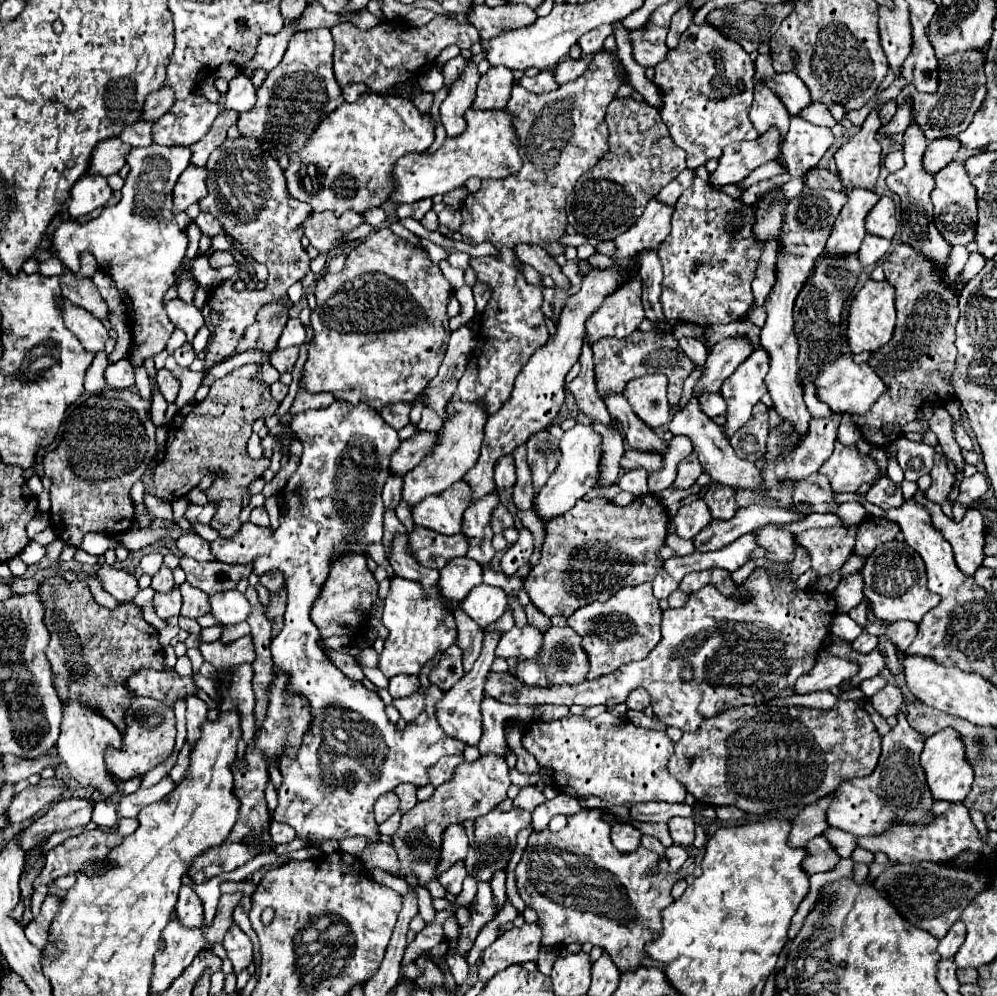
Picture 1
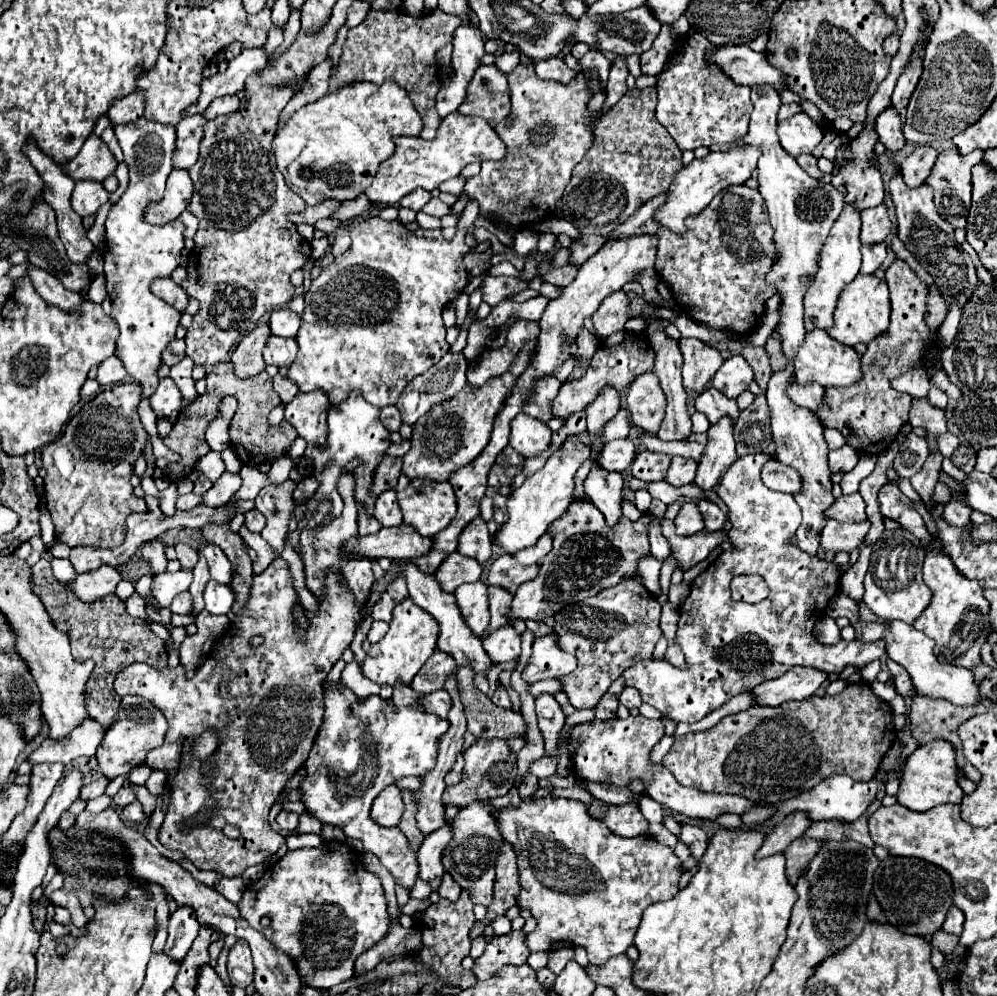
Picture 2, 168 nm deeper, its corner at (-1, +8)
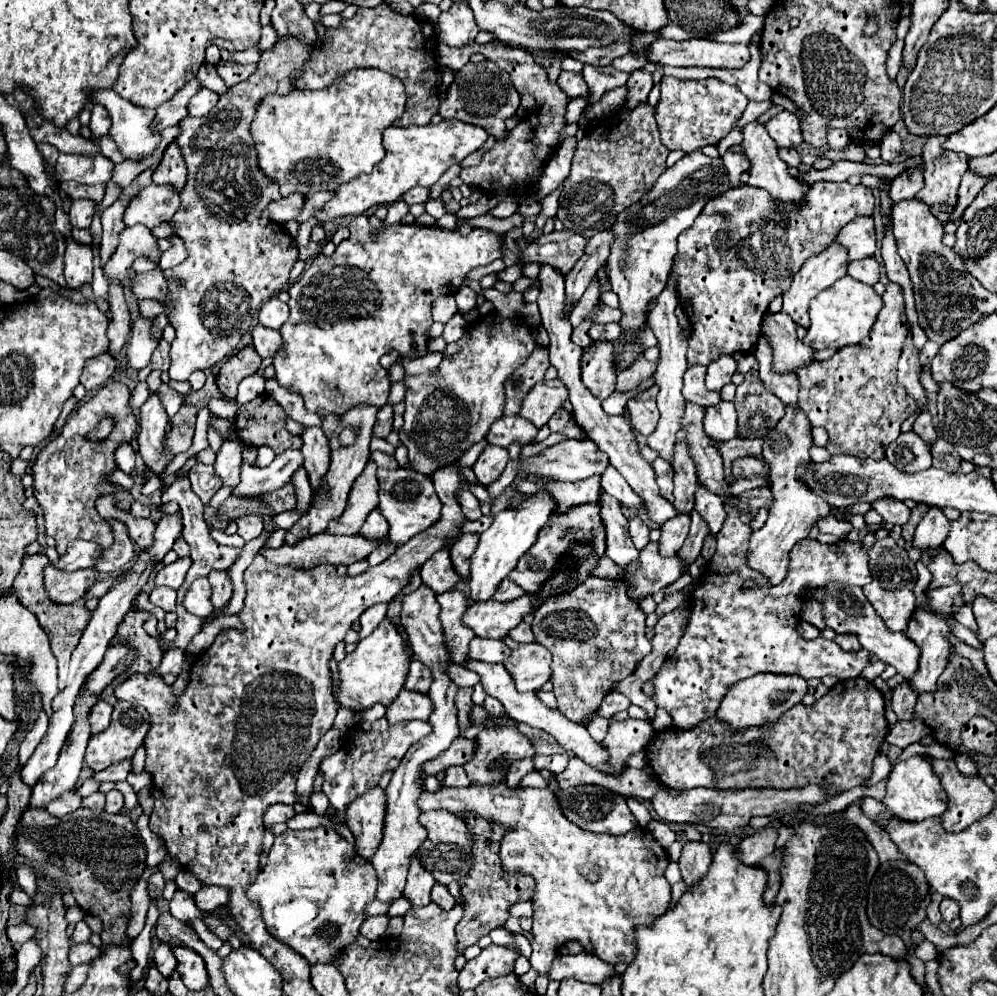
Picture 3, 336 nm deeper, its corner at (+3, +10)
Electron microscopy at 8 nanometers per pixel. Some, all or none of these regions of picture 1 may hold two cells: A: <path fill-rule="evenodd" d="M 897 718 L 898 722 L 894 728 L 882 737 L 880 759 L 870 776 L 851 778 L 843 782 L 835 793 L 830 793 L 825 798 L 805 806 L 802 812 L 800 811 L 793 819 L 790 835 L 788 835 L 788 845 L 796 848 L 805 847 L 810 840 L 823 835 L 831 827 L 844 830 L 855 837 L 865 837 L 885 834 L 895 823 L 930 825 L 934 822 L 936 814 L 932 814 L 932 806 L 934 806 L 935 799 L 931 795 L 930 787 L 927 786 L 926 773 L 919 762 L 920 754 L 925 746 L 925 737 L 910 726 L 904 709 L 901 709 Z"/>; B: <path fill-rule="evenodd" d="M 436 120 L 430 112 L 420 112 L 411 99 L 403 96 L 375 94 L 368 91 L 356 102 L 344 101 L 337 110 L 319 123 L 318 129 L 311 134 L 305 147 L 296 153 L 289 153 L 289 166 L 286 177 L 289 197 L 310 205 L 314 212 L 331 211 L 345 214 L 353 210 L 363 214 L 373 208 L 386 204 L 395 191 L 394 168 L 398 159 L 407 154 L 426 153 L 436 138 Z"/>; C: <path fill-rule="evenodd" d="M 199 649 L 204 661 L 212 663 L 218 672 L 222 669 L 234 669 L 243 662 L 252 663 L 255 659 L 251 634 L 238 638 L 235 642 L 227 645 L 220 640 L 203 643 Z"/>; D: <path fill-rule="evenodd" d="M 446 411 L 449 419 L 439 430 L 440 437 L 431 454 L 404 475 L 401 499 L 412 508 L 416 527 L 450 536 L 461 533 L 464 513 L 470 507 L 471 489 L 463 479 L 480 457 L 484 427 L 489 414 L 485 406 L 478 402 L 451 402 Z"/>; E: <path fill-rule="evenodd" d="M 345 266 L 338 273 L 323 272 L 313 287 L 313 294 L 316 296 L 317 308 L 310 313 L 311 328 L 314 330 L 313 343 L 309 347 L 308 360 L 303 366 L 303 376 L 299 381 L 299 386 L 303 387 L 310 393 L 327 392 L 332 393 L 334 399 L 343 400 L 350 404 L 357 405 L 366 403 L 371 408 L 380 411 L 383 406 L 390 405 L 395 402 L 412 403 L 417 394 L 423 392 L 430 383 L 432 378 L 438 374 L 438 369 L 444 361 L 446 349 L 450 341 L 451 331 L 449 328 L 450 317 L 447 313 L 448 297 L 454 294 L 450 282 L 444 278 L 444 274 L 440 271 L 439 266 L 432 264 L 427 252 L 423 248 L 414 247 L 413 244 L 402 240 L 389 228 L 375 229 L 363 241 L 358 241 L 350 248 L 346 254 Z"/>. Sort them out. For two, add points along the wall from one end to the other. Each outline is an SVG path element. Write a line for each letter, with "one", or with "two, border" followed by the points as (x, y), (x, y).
A: two, border (835, 793), (826, 811), (826, 820), (831, 826)
B: one
C: one
D: two, border (462, 479), (455, 481), (441, 492), (424, 497), (411, 507)
E: one

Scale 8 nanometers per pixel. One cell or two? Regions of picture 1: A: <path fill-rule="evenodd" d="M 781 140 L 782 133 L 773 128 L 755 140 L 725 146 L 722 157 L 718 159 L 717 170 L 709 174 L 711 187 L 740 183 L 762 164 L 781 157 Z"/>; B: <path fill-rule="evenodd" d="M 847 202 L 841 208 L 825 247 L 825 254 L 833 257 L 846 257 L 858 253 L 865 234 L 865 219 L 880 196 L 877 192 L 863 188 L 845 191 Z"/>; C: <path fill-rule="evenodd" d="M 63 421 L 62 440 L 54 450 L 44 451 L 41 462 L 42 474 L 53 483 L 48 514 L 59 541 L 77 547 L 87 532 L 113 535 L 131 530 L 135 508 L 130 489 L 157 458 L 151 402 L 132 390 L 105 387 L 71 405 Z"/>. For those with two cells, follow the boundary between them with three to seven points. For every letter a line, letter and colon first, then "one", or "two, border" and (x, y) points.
A: one
B: one
C: one

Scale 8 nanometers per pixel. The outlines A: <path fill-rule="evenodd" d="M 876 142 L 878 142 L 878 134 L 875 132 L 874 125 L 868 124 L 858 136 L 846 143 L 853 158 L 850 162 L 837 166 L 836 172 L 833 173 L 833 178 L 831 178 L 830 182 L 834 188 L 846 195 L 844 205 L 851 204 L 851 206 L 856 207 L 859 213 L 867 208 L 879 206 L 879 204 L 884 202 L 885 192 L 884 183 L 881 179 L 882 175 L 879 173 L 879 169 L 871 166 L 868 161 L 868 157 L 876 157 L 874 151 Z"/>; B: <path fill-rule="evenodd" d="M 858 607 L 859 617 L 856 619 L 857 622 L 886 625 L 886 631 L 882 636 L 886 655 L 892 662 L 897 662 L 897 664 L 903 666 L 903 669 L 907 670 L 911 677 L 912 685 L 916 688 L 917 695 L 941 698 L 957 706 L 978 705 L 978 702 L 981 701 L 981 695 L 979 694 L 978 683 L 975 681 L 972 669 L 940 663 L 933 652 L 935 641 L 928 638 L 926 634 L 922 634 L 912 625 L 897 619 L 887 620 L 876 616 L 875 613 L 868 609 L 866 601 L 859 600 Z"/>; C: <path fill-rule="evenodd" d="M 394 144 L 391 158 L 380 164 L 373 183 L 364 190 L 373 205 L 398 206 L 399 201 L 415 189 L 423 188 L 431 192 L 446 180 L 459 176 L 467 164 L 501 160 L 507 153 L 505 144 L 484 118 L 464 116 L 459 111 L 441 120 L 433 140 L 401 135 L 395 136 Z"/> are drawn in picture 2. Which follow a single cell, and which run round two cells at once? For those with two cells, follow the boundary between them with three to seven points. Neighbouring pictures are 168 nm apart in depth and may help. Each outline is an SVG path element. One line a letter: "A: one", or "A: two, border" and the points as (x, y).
A: one
B: one
C: one

